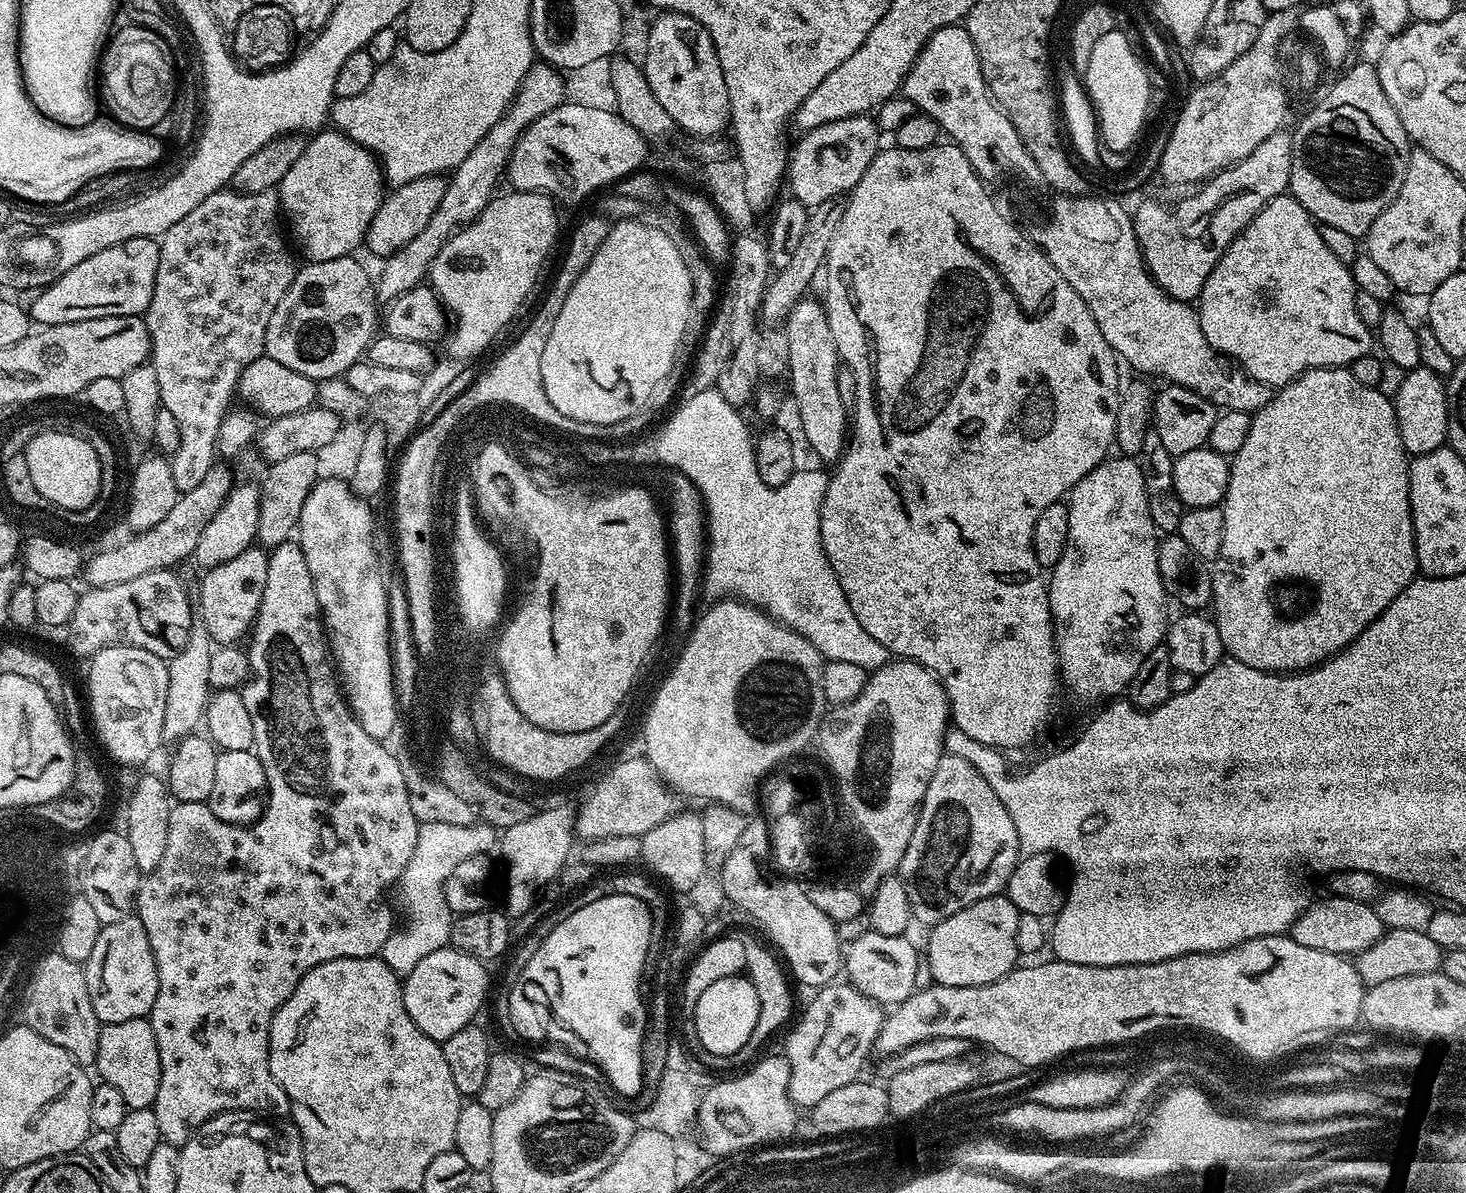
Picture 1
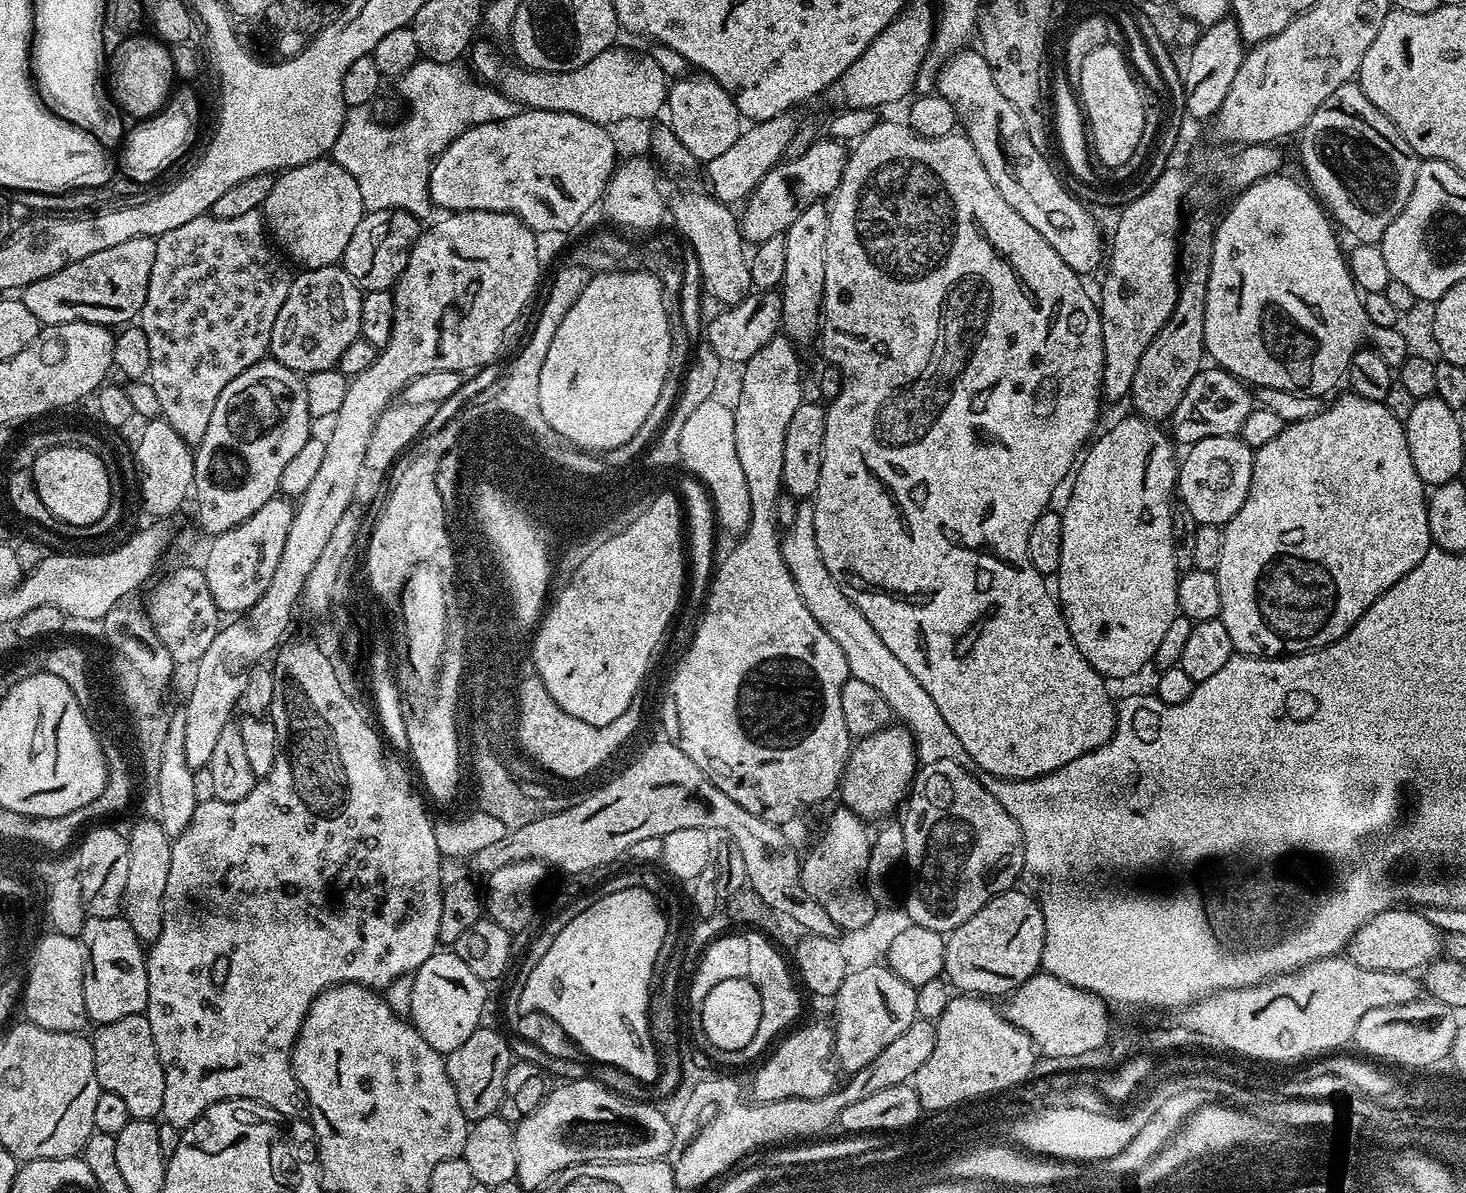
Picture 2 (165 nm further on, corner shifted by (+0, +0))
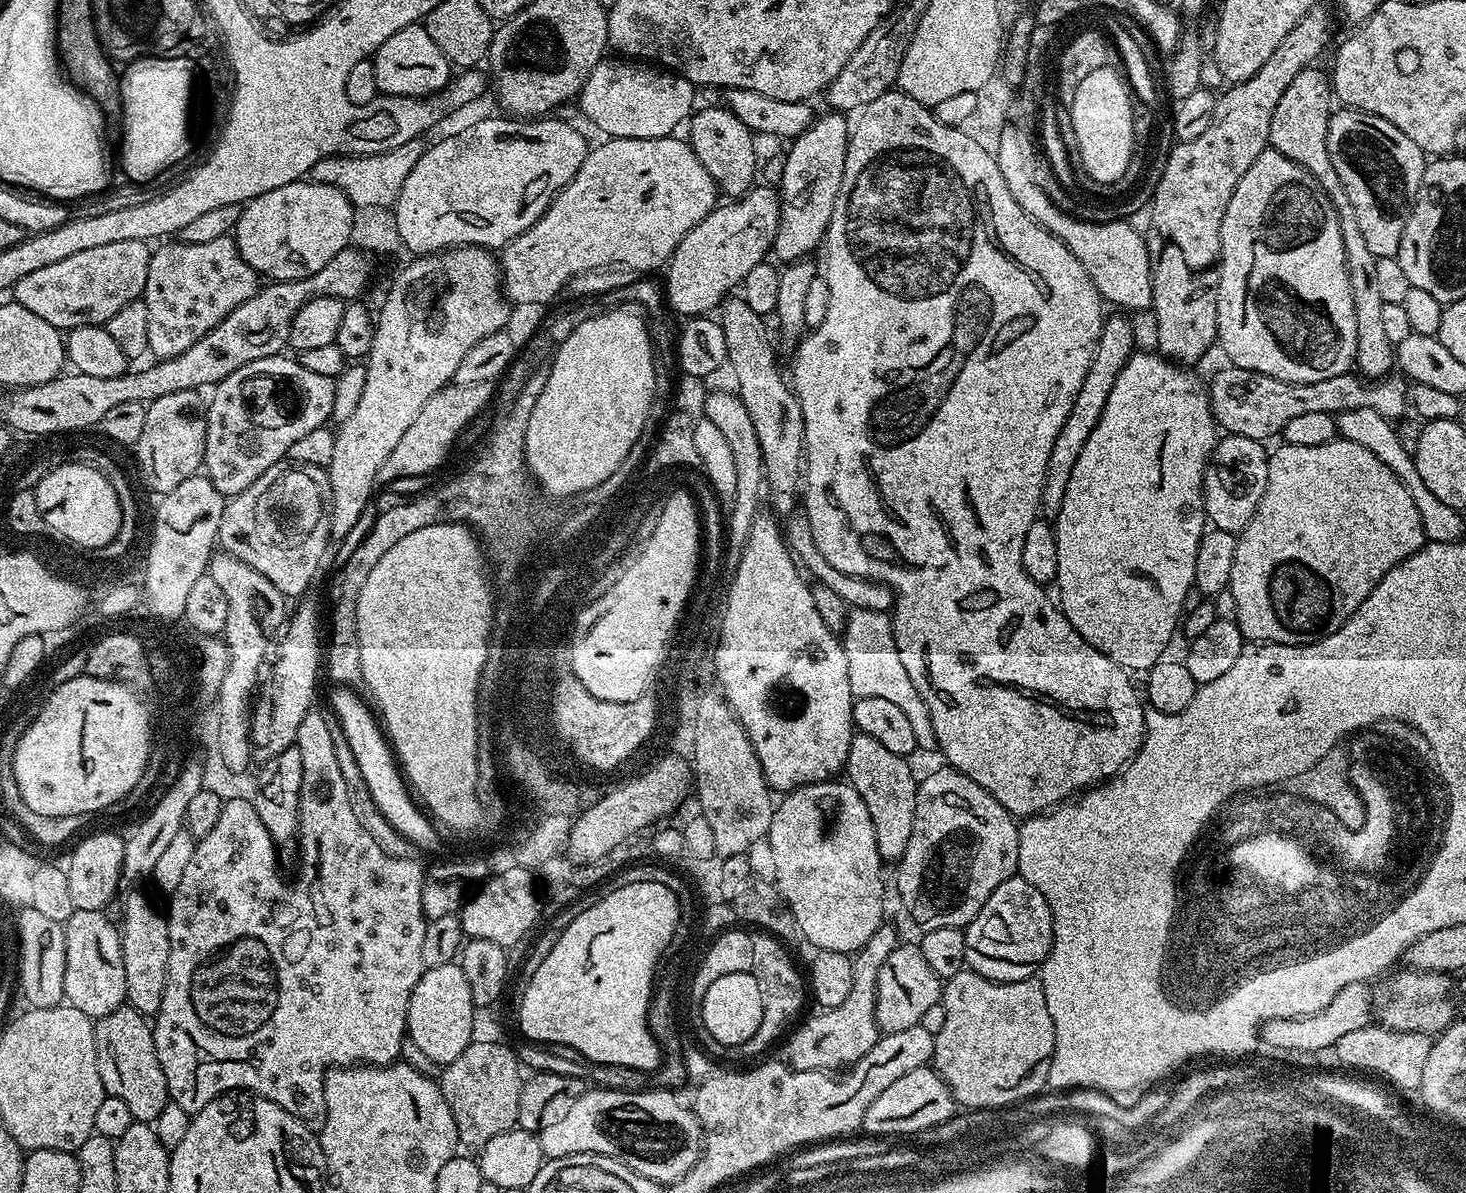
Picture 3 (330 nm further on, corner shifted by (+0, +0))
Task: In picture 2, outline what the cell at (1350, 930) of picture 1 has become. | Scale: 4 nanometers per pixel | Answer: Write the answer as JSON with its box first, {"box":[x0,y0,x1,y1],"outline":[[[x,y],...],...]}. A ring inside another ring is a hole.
{"box":[1346,906,1442,973],"outline":[[[1393,906],[1374,915],[1353,934],[1346,945],[1348,959],[1366,970],[1415,973],[1415,968],[1431,965],[1442,952],[1442,933],[1426,922],[1423,911]],[[1414,911],[1414,912],[1411,912]],[[1417,911],[1417,912],[1416,912]]]}

